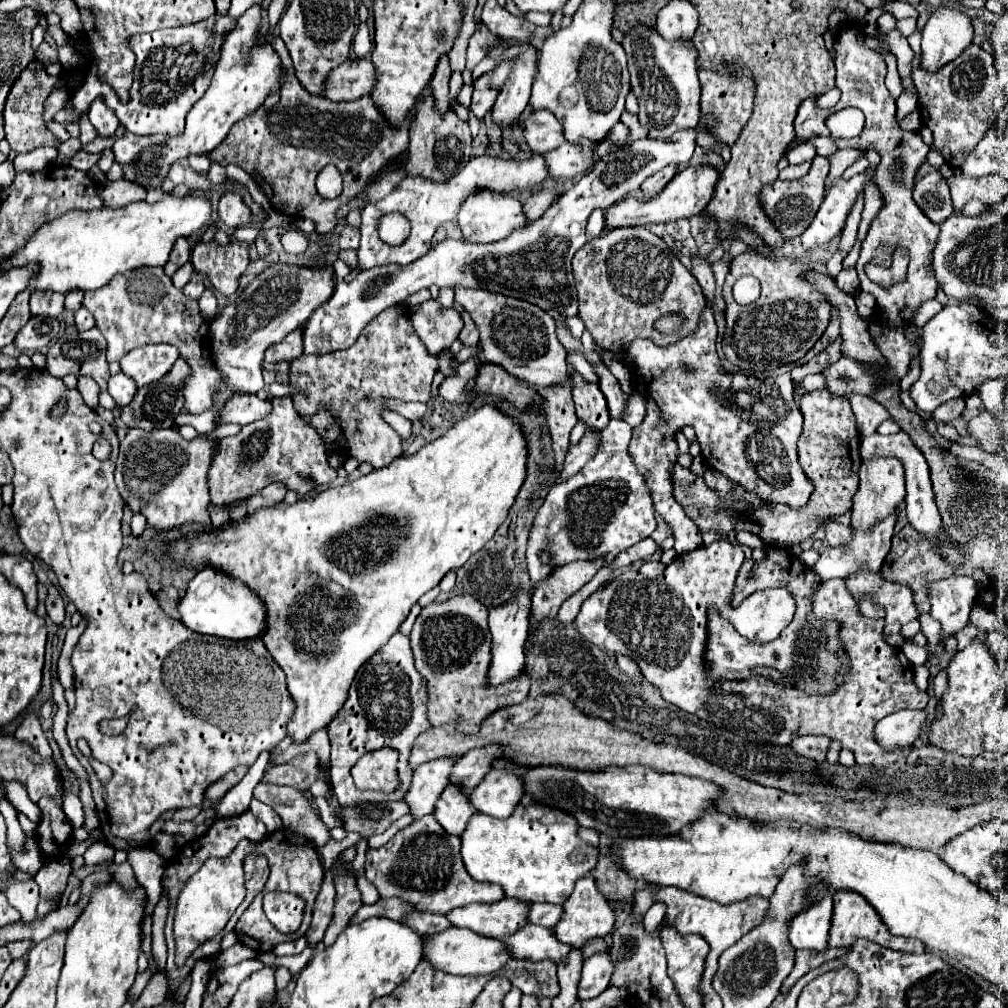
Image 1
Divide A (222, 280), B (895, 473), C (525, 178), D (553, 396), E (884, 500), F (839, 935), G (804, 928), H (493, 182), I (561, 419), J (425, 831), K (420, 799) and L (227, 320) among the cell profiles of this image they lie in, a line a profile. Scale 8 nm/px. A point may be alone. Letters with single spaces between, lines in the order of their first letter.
A
B E
C H
D I
F
G
J
K
L

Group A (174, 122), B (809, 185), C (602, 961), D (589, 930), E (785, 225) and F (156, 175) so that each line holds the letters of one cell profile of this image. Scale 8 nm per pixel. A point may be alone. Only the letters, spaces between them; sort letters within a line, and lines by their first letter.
A
B E
C
D
F

